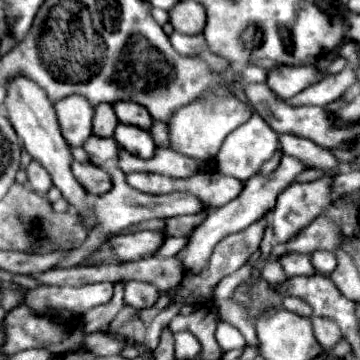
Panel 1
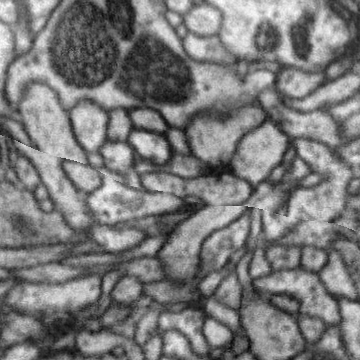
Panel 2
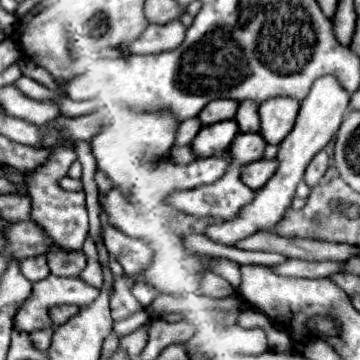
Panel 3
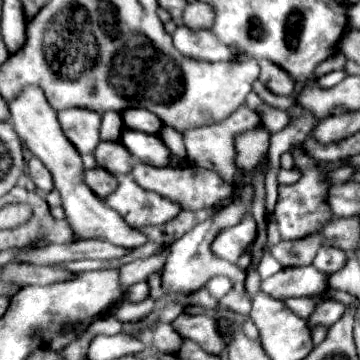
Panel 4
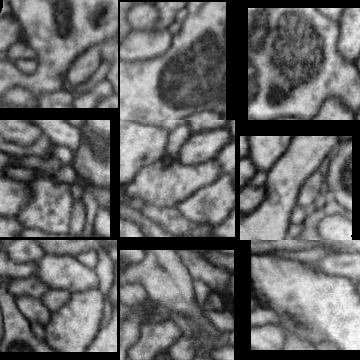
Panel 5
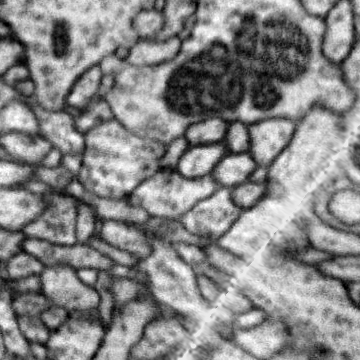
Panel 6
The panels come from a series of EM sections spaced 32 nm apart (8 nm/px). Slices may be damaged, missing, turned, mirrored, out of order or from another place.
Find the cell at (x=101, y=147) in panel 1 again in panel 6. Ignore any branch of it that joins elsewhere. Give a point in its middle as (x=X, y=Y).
(x=232, y=170)

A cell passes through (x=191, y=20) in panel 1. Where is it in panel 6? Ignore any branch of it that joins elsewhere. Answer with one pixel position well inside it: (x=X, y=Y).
(x=147, y=23)

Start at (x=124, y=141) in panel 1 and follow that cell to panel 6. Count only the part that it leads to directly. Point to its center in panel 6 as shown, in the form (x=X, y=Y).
(x=198, y=161)

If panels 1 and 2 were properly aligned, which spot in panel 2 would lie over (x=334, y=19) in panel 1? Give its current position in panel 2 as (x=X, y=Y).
(x=346, y=22)

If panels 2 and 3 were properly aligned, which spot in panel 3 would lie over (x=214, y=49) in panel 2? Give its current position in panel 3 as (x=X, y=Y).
(x=154, y=39)

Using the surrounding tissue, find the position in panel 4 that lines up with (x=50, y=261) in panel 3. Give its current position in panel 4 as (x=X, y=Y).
(x=312, y=254)

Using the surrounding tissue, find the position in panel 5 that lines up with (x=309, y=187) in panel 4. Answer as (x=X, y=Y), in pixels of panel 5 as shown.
(x=39, y=183)

